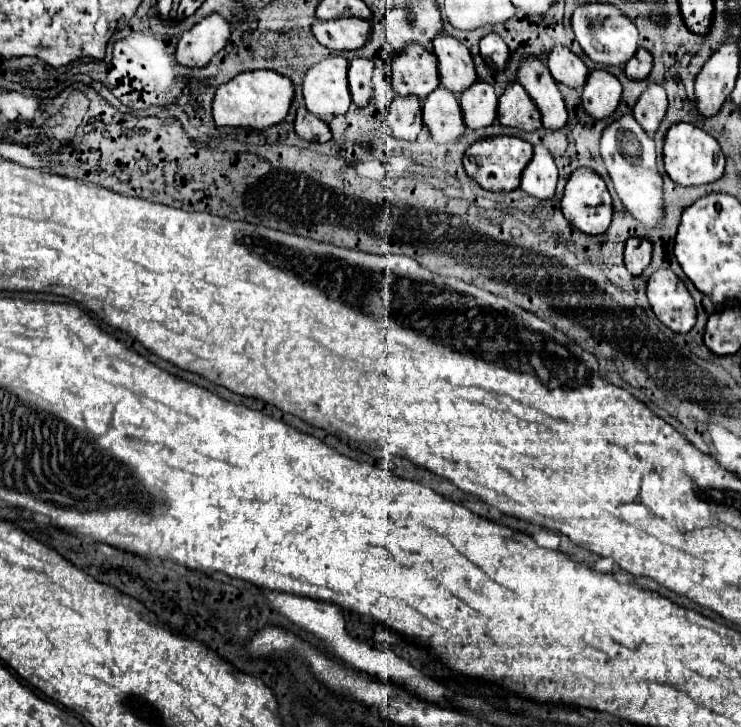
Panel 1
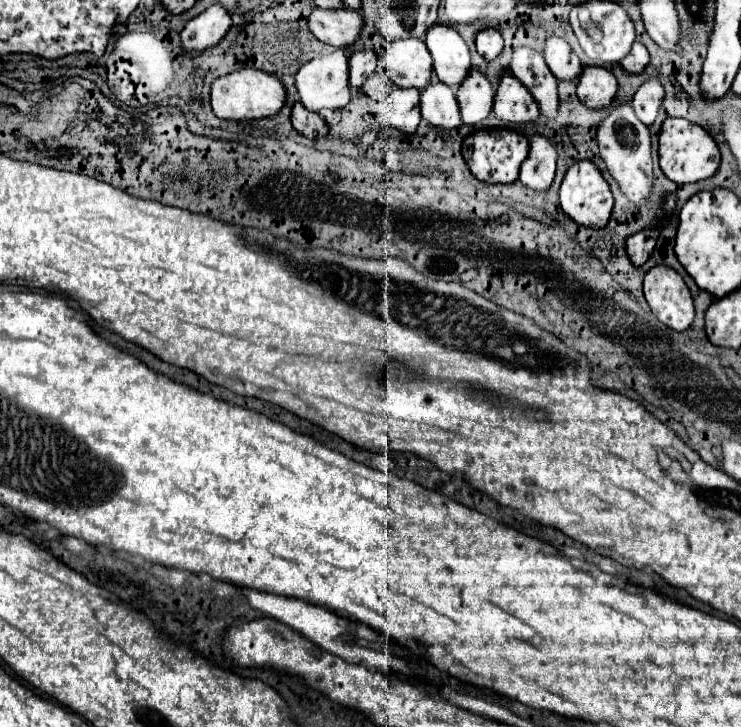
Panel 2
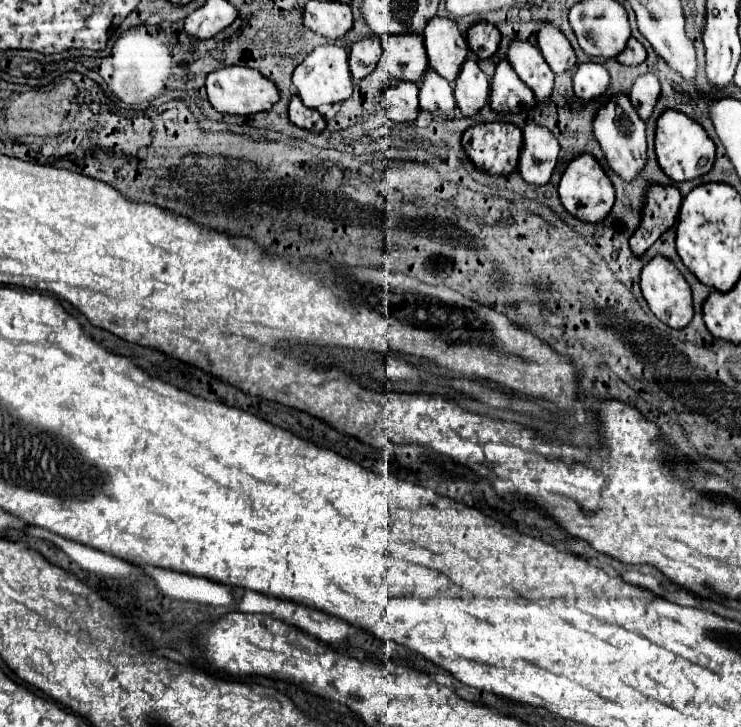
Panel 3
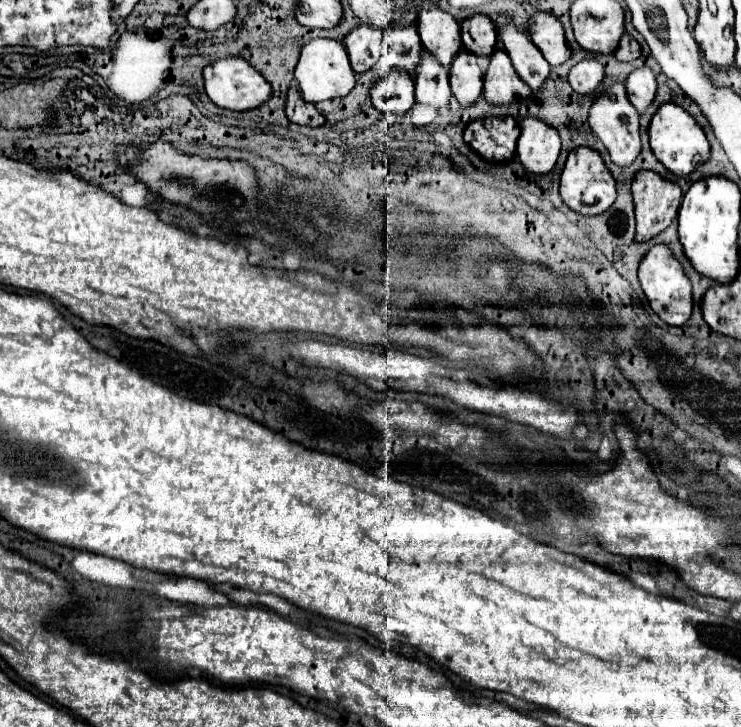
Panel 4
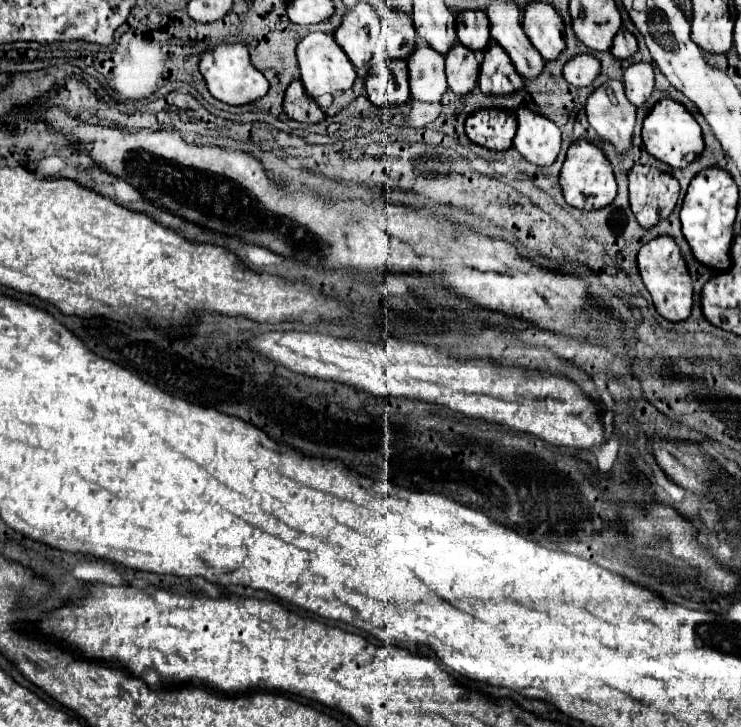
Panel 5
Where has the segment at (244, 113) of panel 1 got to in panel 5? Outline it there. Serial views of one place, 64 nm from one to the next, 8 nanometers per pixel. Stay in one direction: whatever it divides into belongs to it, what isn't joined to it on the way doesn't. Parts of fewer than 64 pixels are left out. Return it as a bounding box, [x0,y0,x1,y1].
[200,38,268,104]

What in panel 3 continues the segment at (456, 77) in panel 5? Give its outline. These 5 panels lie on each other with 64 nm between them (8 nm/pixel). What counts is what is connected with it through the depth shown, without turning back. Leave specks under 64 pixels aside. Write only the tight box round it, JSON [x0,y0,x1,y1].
[454,58,488,116]

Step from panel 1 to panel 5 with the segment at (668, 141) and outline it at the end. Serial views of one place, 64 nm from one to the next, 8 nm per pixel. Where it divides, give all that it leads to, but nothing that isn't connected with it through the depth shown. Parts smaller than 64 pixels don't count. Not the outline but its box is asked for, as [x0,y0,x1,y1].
[642,98,704,168]

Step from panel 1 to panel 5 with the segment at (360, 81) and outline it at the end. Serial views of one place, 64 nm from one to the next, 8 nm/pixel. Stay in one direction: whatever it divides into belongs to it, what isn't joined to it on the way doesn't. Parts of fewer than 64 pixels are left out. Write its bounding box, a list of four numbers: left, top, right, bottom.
[334,2,380,68]

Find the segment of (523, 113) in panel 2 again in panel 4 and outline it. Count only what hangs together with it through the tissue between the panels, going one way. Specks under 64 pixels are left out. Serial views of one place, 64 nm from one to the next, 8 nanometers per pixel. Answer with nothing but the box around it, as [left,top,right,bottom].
[484,48,530,104]

